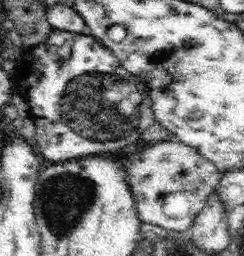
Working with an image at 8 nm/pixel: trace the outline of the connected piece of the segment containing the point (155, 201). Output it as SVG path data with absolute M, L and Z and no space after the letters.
M177 139L171 141L157 142L152 146L142 150L132 158L127 158L124 162L124 173L128 181L133 199L138 211L138 219L148 224L156 224L169 232L188 232L194 224L197 215L202 211L208 196L215 192L223 174L210 160L203 158L195 150L183 144Z

